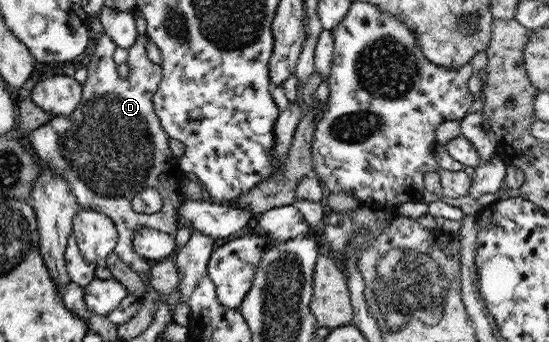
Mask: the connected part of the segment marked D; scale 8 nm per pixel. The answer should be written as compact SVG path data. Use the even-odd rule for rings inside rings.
M105 33L100 39L96 39L95 51L85 63L87 80L82 85L82 96L79 105L71 116L54 116L49 123L38 127L29 133L29 139L33 141L33 148L37 156L46 165L68 180L68 186L72 188L77 204L80 208L96 209L105 213L115 223L119 233L119 242L114 249L115 254L135 271L145 284L145 293L152 293L153 289L148 272L150 265L133 248L131 234L135 229L145 227L147 229L159 229L175 237L177 229L177 207L180 207L182 181L186 175L180 169L179 161L174 158L169 148L170 137L164 129L155 113L153 94L162 78L161 66L147 58L147 37L137 35L137 41L128 49L129 75L120 77L117 72L117 64L113 62L113 52L116 43ZM147 188L155 188L163 197L163 208L156 213L145 214L133 211L132 200L141 191Z

